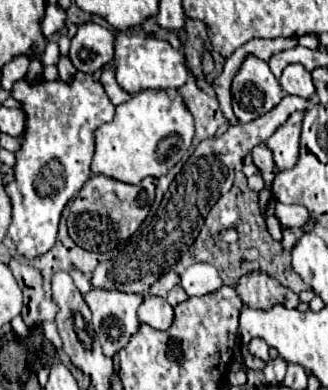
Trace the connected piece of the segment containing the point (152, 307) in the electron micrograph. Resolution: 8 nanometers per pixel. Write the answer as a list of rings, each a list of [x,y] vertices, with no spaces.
[[[145,295],[143,303],[141,303],[139,311],[137,311],[137,315],[139,315],[141,323],[147,323],[153,329],[161,329],[163,331],[163,329],[167,329],[171,325],[173,307],[163,297]]]

